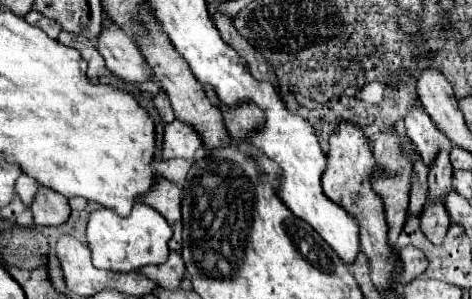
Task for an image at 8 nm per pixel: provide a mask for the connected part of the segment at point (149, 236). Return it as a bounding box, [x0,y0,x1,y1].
[87,203,171,271]

